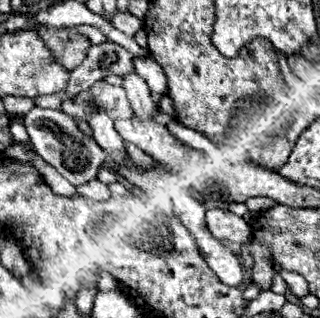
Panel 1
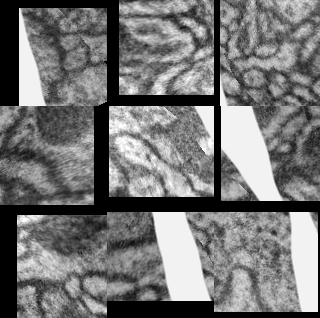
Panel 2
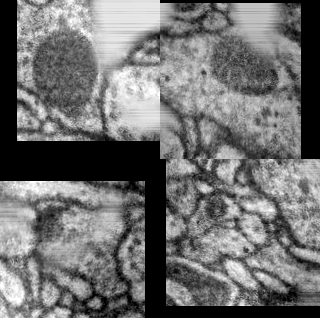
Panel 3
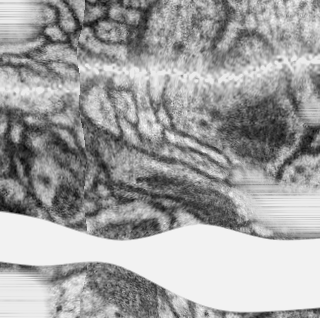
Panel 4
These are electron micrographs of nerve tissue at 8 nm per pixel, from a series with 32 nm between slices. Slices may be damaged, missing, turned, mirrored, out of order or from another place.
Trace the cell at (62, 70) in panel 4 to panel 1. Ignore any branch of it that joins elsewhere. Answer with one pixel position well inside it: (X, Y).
(96, 37)

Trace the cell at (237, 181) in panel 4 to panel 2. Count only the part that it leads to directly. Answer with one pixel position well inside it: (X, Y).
(72, 287)

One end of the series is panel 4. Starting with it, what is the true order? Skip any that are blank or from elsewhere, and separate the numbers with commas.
4, 2, 1, 3

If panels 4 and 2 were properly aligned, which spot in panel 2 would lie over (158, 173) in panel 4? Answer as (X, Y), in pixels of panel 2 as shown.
(132, 226)

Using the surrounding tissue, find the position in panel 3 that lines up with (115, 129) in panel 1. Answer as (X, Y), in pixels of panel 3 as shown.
(243, 263)

